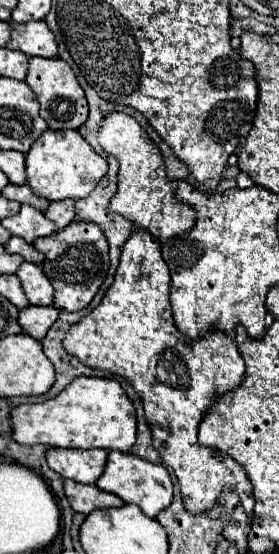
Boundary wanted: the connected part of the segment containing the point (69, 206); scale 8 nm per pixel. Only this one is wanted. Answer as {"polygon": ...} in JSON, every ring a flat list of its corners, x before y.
{"polygon":[[57,200,57,202,51,202,45,216,57,226,57,230,65,228,69,222,73,222,73,216,75,216,75,204,73,200]]}

